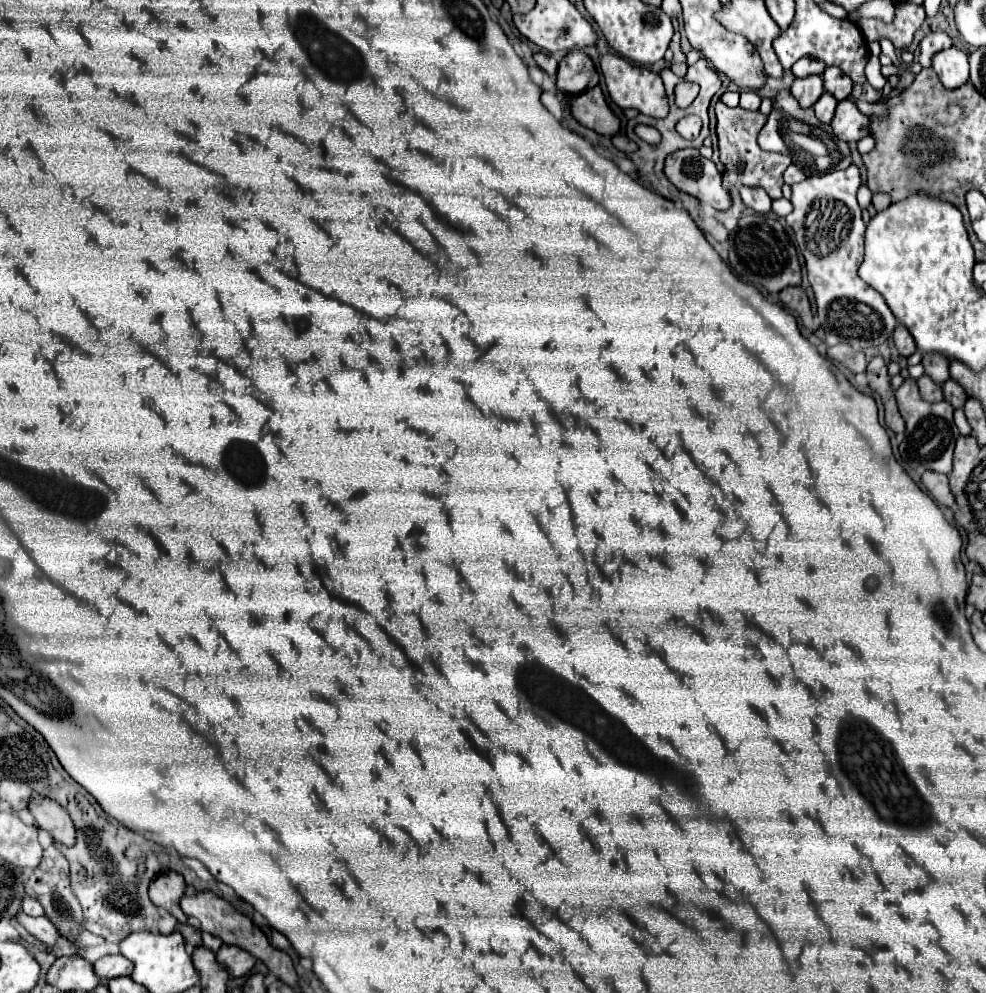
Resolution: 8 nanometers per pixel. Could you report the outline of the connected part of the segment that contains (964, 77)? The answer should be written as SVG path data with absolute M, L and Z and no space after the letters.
M956 47L936 53L936 57L932 57L932 67L948 89L956 89L968 81L968 53Z

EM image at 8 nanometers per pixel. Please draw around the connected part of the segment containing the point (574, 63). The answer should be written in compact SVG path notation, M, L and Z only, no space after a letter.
M570 51L564 55L558 67L558 89L570 95L578 95L588 87L598 85L598 73L592 59L584 51Z

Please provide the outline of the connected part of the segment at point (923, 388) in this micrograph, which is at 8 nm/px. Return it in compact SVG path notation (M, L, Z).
M922 375L922 377L918 379L918 387L920 387L920 395L922 395L926 401L930 401L930 403L938 403L938 401L944 399L942 387L936 385L928 375Z

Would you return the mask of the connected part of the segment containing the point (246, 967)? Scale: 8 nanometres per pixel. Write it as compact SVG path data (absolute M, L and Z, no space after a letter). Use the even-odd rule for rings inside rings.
M222 945L216 953L216 959L232 977L246 975L256 963L256 957L252 957L248 951L234 945Z

